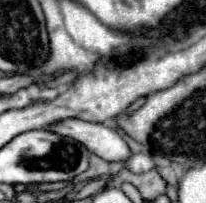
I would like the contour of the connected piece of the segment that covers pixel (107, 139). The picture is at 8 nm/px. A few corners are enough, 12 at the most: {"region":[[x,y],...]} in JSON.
{"region":[[71,118],[49,130],[81,142],[107,162],[131,150],[115,128]]}

